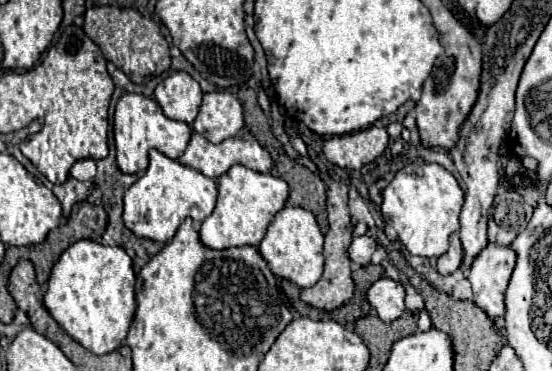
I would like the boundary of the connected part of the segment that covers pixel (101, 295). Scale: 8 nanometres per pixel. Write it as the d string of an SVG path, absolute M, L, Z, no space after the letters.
M78 240L62 252L54 264L44 306L52 318L84 348L94 354L108 354L116 350L134 320L134 268L130 256L120 246L102 246L92 240Z

